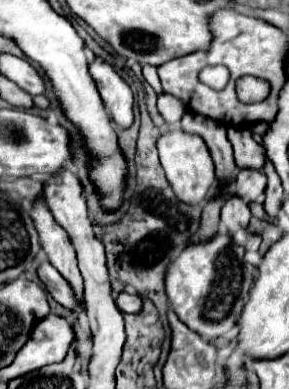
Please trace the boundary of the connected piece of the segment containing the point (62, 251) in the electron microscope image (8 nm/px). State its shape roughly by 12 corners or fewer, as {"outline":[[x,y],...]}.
{"outline":[[40,196],[32,220],[50,264],[80,296],[82,276],[66,230]]}

